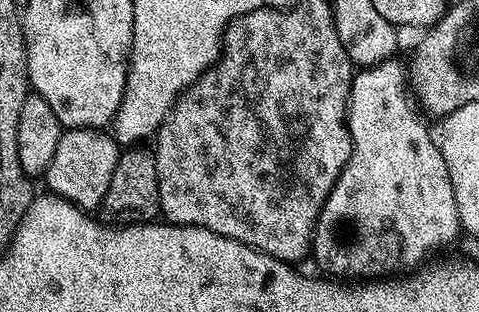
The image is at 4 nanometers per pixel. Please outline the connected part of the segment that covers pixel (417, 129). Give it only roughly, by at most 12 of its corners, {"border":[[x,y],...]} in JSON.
{"border":[[393,57],[353,74],[321,272],[407,272],[462,235]]}

